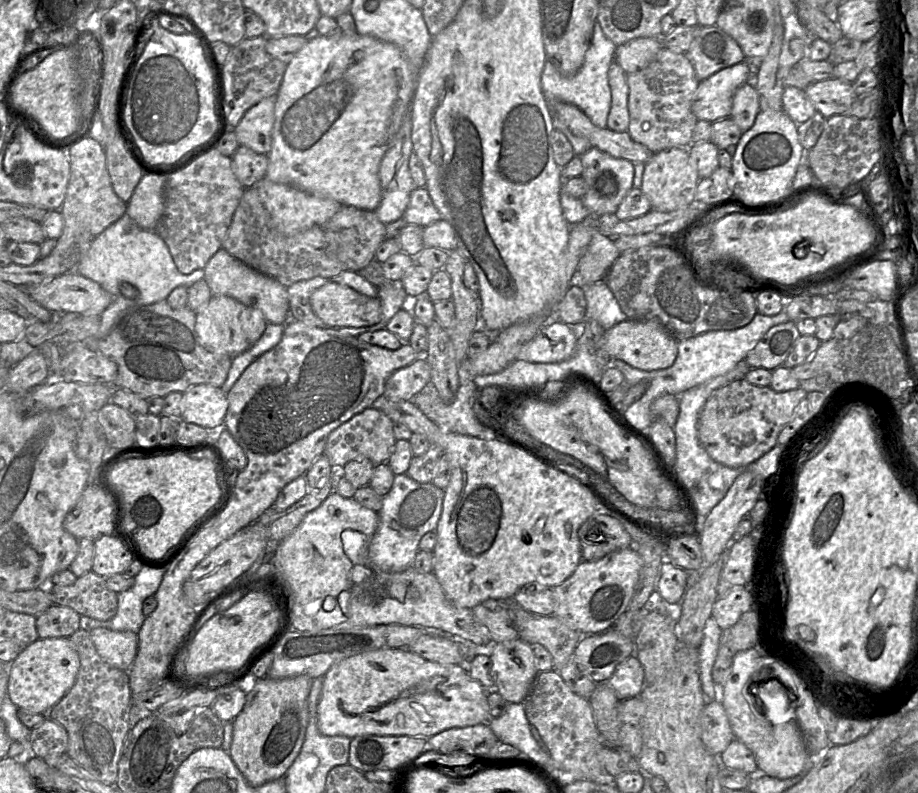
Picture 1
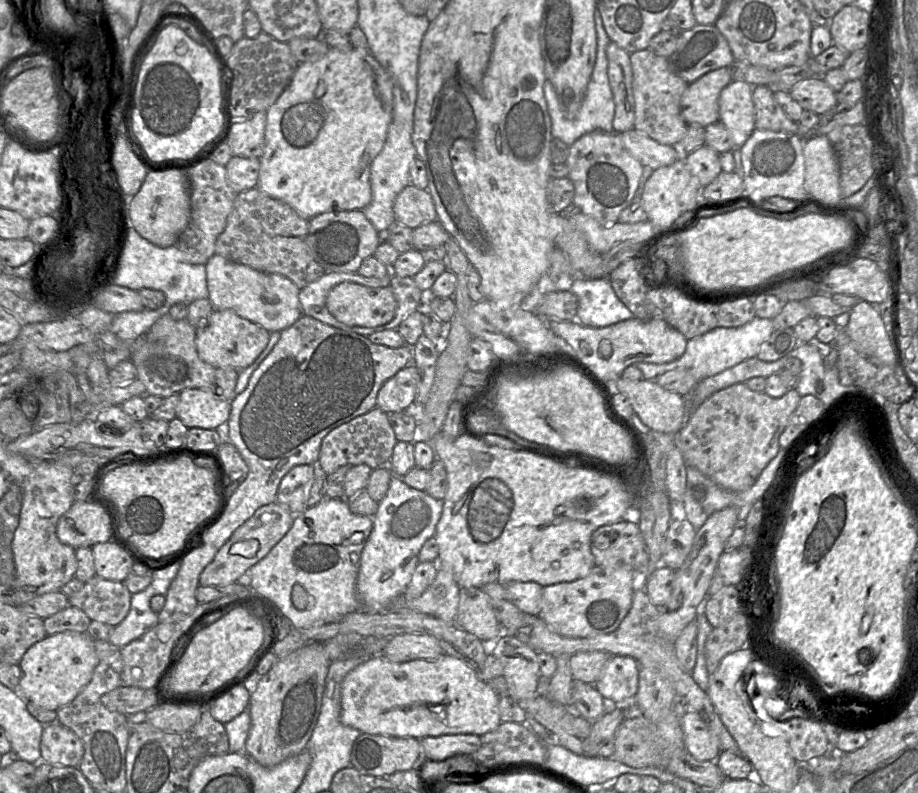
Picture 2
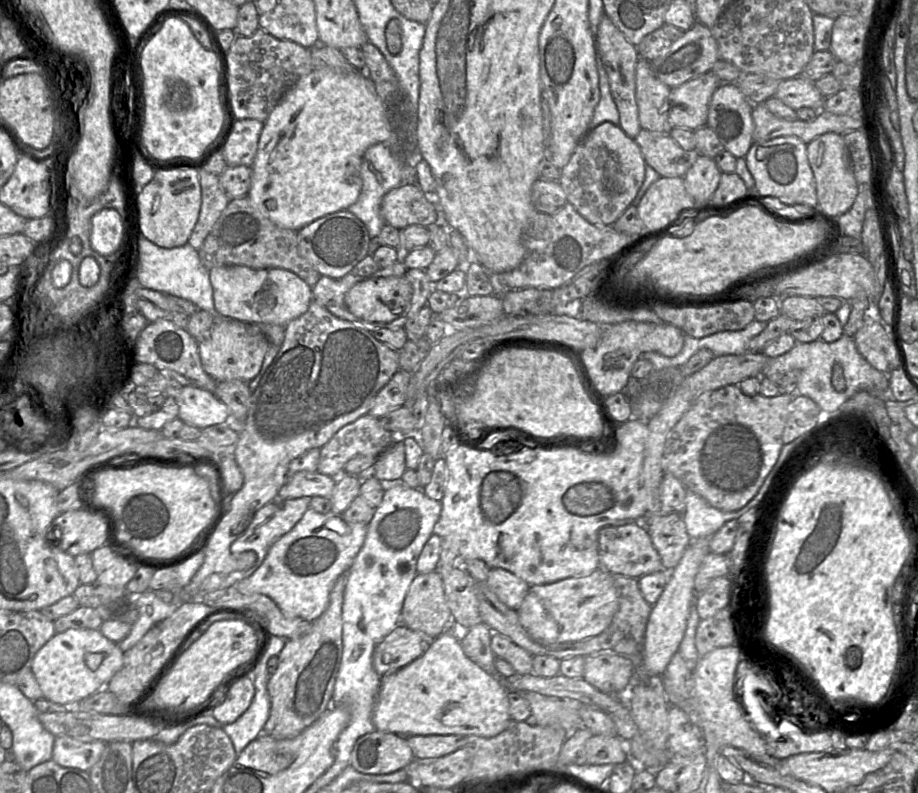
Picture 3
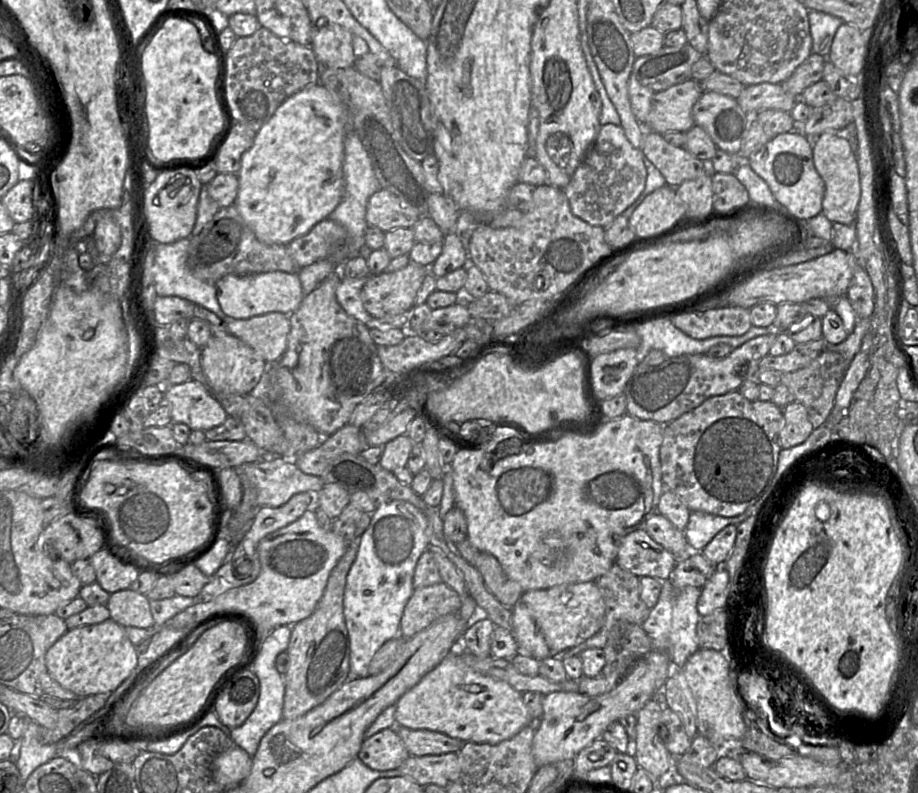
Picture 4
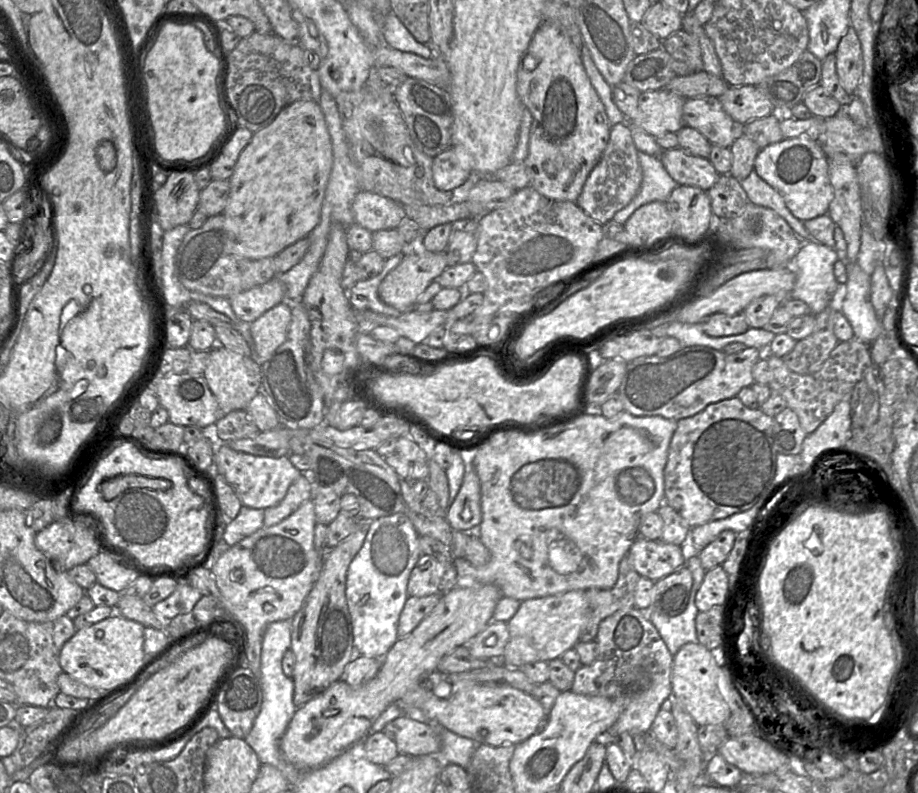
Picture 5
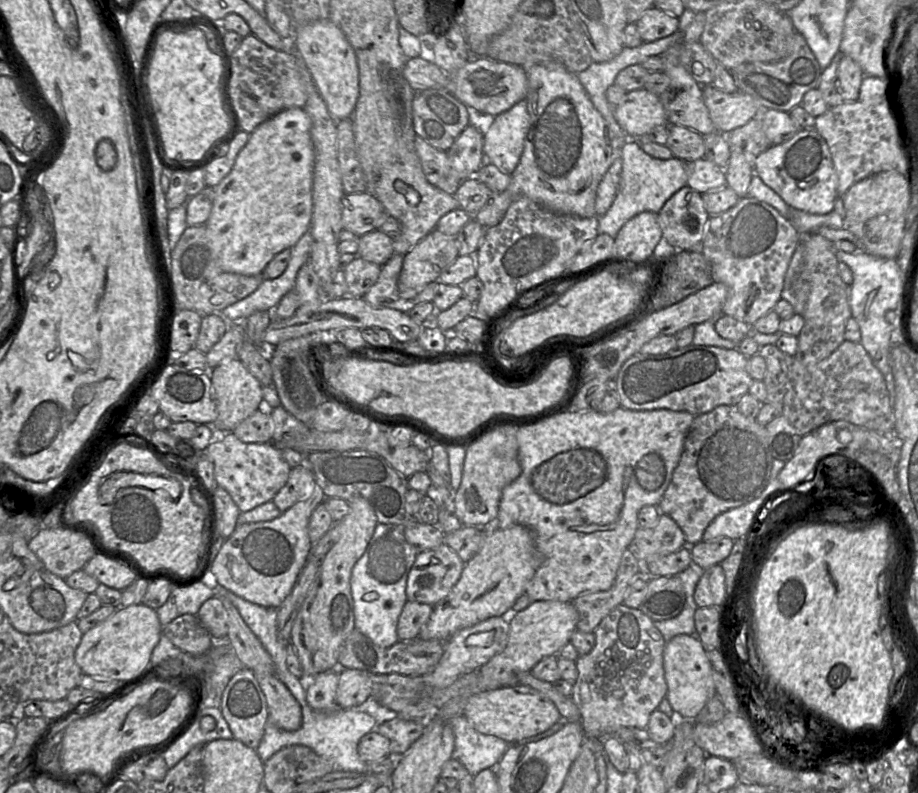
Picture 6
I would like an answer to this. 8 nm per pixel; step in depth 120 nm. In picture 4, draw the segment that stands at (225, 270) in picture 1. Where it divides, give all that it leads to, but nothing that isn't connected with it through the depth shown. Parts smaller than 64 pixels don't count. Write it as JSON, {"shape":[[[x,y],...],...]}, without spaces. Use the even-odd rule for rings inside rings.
{"shape":[[[282,271],[247,275],[226,275],[215,283],[217,300],[223,312],[235,319],[248,319],[272,312],[292,314],[304,299],[298,274]]]}

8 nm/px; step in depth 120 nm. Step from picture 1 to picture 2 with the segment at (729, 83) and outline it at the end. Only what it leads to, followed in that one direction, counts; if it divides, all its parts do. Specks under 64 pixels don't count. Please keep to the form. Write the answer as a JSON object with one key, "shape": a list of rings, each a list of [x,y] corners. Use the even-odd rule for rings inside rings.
{"shape":[[[728,67],[704,74],[688,85],[682,95],[681,115],[688,125],[707,127],[720,120],[719,95],[733,79]]]}

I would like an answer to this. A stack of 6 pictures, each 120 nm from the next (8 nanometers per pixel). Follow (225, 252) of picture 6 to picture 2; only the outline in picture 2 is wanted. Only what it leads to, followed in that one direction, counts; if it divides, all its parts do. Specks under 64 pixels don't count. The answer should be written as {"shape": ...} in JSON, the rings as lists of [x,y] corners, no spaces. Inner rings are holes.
{"shape":[[[330,48],[329,51],[318,60],[310,60],[299,63],[288,86],[266,112],[266,128],[264,139],[264,152],[260,158],[260,171],[258,186],[262,192],[286,203],[292,207],[299,216],[306,220],[334,210],[362,210],[371,202],[370,168],[373,160],[381,152],[389,126],[393,110],[393,84],[387,70],[375,59],[368,49],[353,48],[350,51],[341,51]]]}

